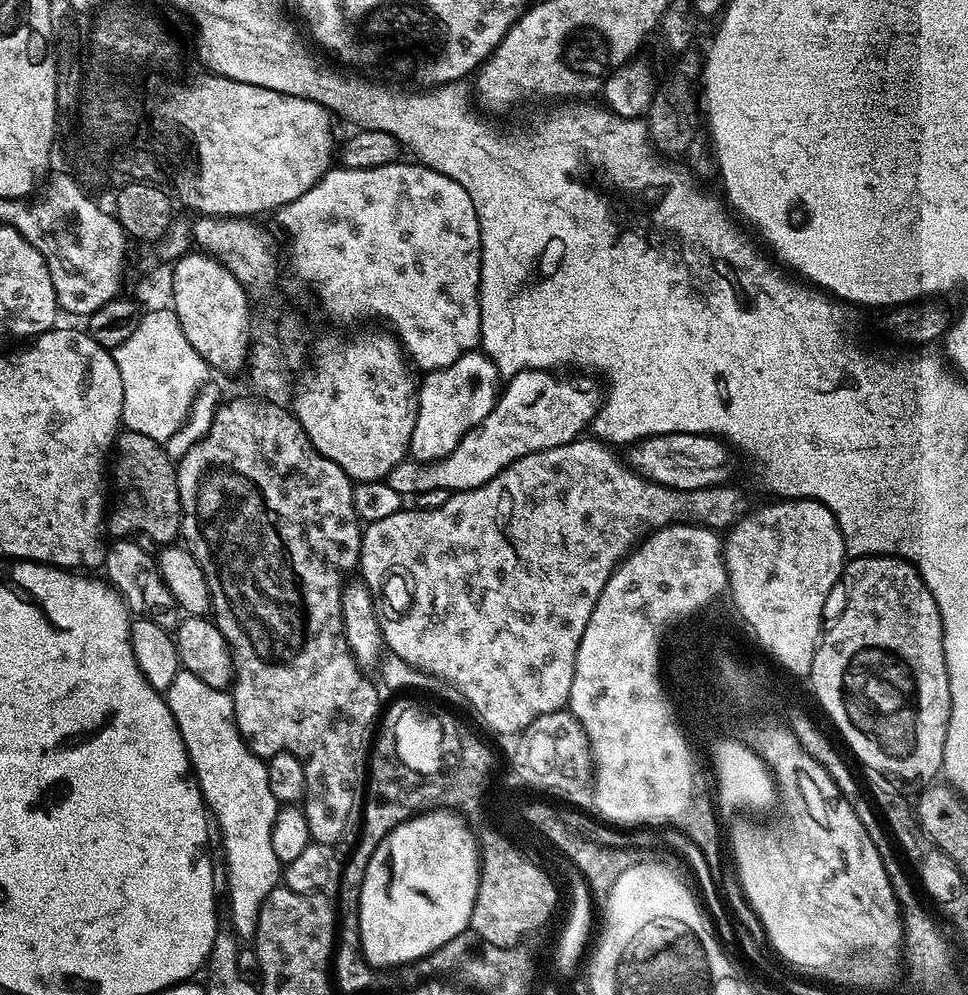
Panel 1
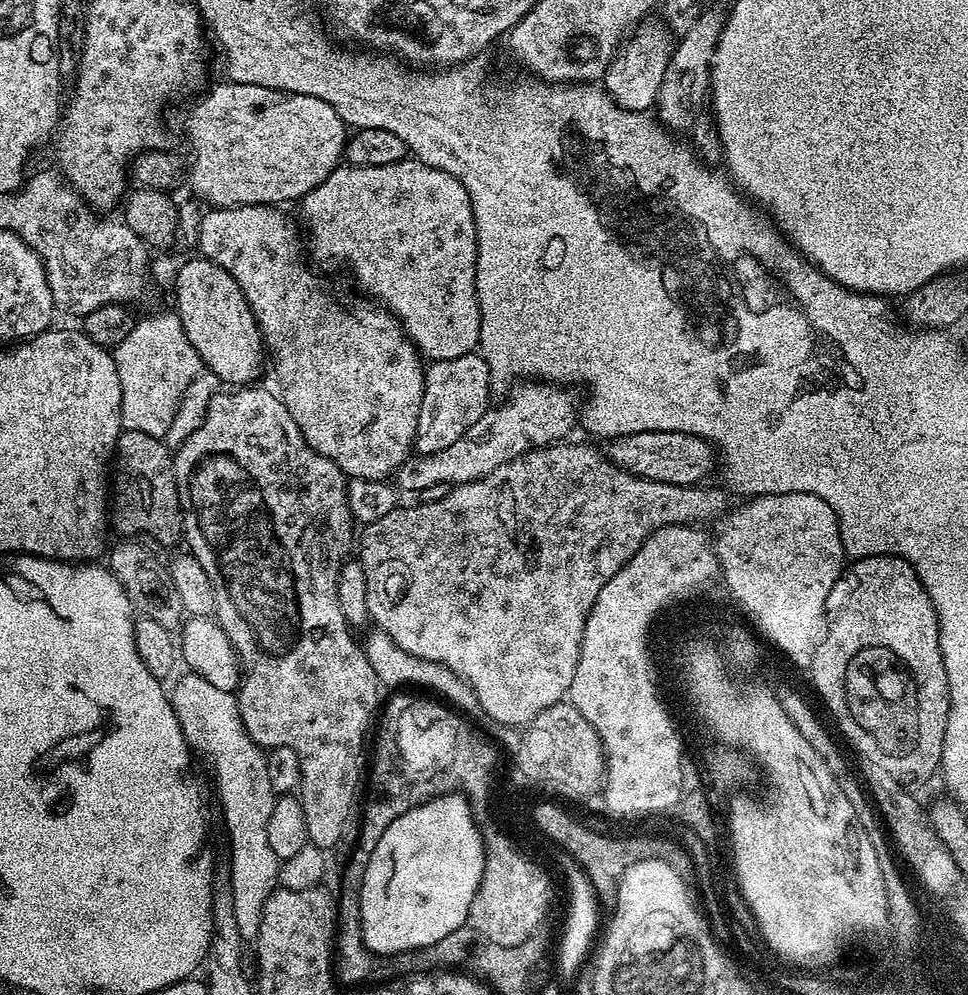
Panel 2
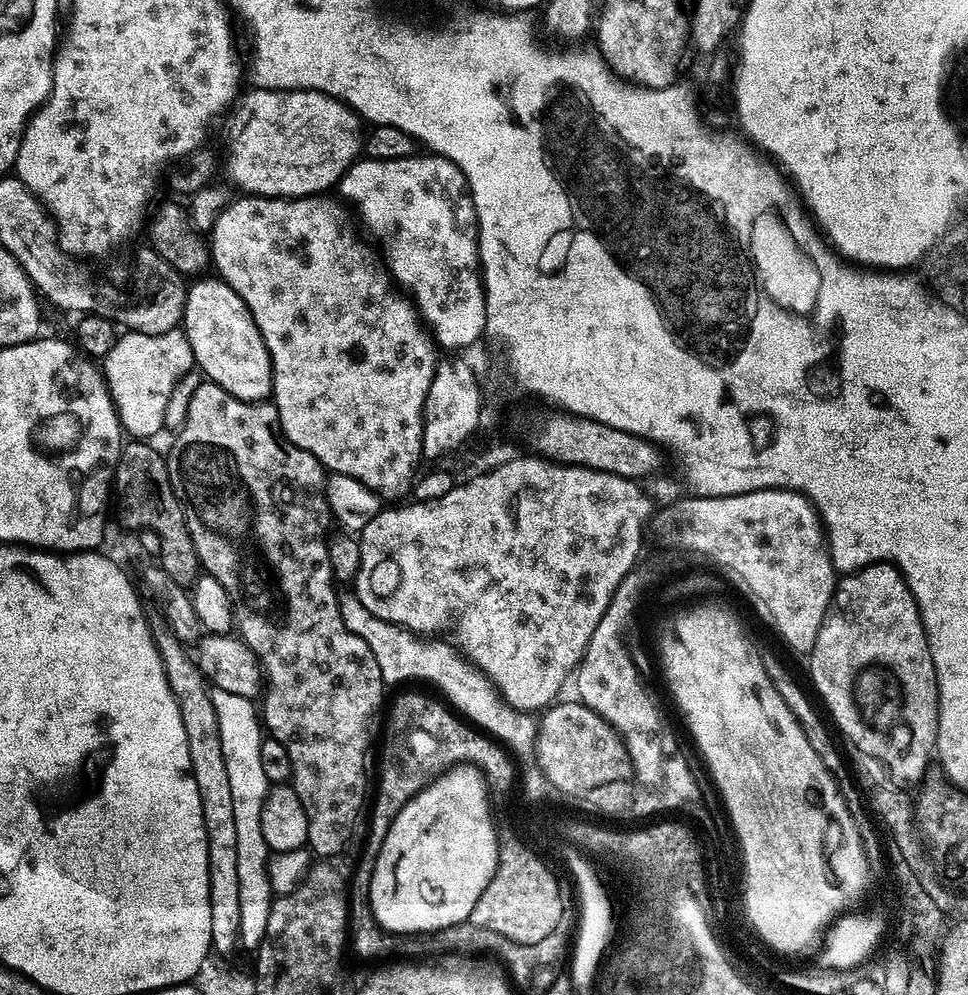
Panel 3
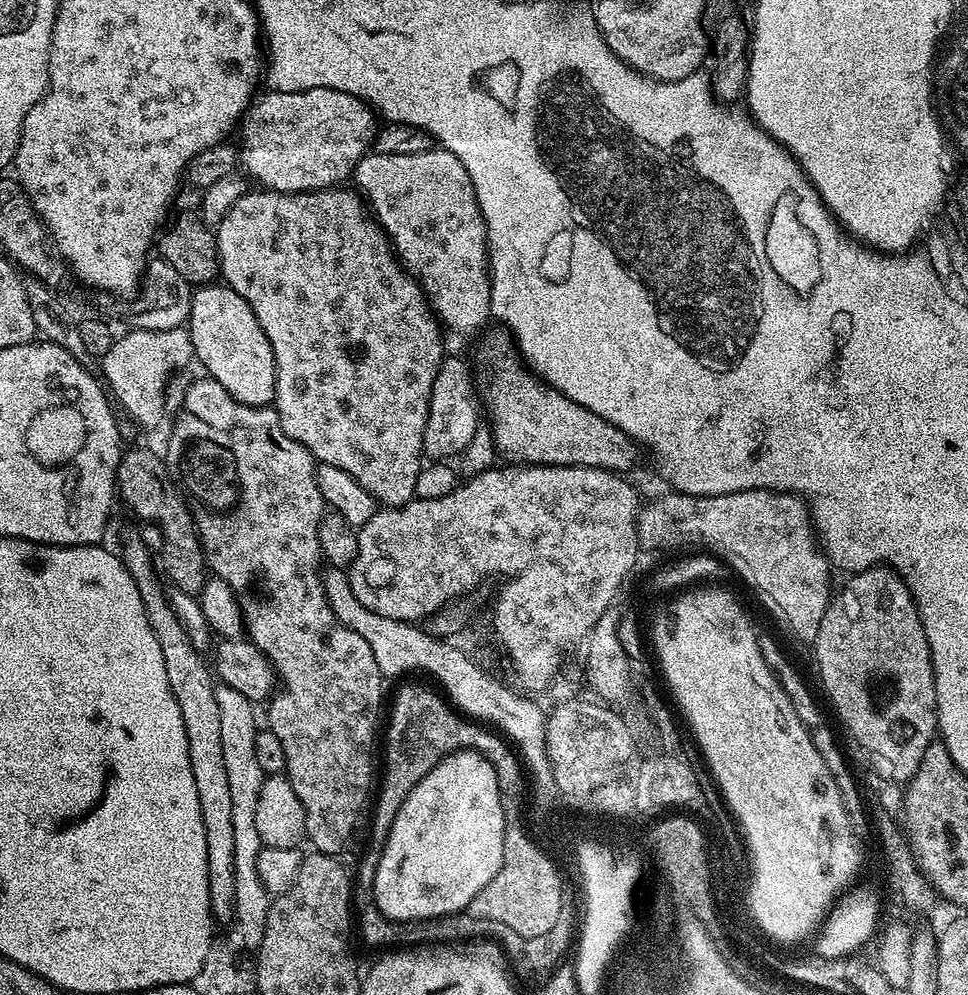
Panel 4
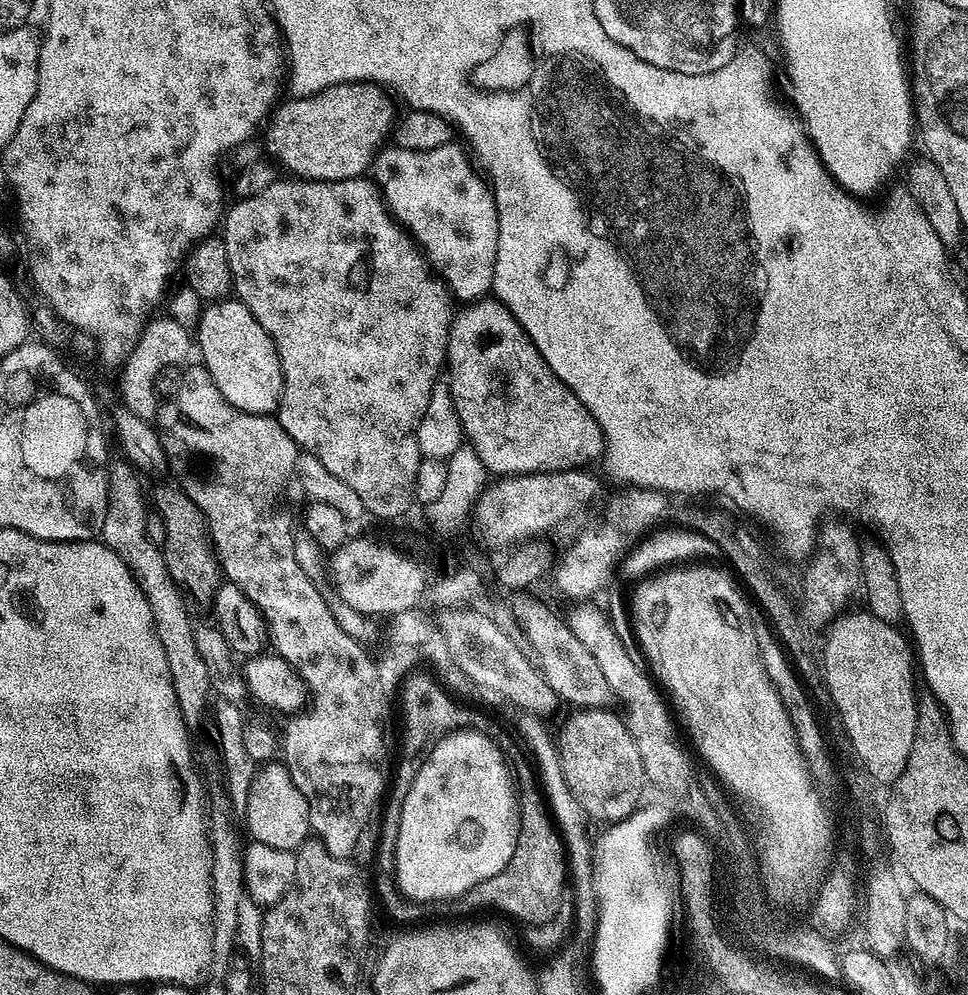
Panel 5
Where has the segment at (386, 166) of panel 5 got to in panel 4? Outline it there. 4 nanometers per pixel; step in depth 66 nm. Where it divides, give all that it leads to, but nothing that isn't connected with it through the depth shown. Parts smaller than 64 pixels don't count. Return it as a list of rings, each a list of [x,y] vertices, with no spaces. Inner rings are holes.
[[[434,146],[422,154],[382,154],[372,150],[358,161],[355,187],[370,205],[396,253],[396,259],[420,282],[441,325],[456,332],[483,329],[492,316],[492,277],[488,271],[488,227],[476,201],[470,174],[454,154]]]

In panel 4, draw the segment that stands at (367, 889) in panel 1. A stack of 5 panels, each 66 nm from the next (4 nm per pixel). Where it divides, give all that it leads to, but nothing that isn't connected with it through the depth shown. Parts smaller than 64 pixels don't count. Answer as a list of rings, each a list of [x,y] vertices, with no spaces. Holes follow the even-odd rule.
[[[471,750],[452,752],[432,767],[430,774],[426,774],[426,778],[422,778],[422,782],[418,782],[418,786],[414,786],[414,790],[410,790],[406,802],[402,802],[402,810],[398,810],[398,814],[394,818],[394,826],[390,826],[390,834],[386,838],[386,846],[382,850],[378,870],[374,876],[374,894],[380,913],[387,919],[397,922],[424,922],[420,920],[432,920],[435,916],[448,918],[453,914],[463,913],[467,909],[471,900],[486,887],[503,866],[504,818],[500,791],[500,783],[496,777],[494,766],[480,752]]]

